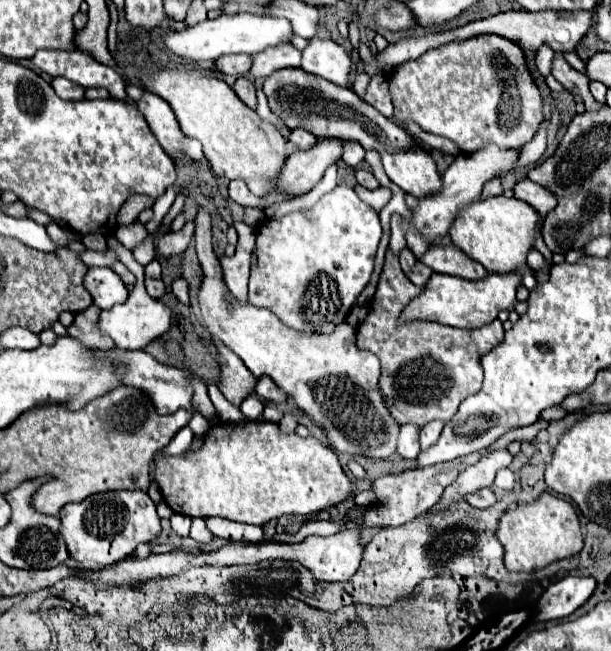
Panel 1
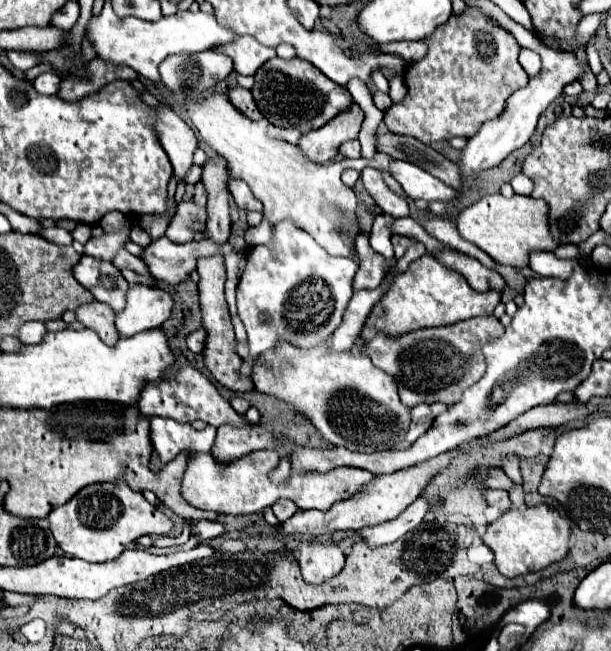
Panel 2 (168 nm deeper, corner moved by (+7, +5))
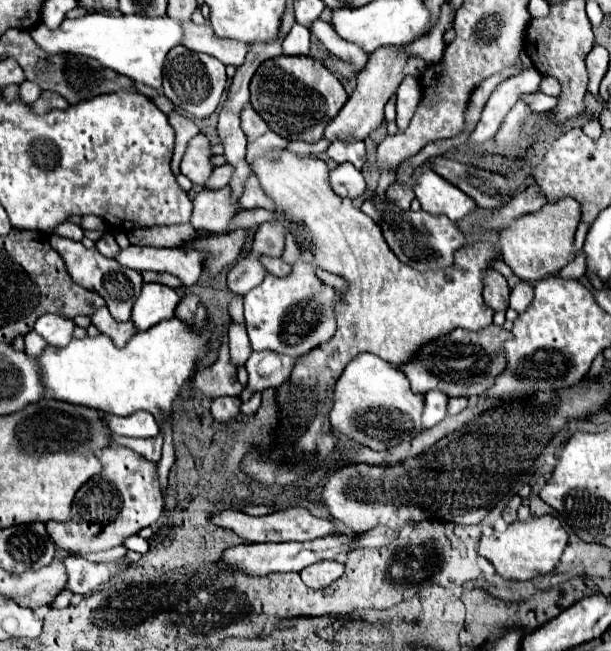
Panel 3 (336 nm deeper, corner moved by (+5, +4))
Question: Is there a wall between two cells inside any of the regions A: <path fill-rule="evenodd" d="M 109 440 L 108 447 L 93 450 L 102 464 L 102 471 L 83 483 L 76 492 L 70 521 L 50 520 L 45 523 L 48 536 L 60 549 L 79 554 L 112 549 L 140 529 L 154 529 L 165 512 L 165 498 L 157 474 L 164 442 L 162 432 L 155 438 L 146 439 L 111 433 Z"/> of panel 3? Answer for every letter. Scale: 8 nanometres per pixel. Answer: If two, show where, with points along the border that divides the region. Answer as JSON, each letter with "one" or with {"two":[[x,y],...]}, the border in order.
{"A":{"two":[[110,444],[127,446],[156,464]]}}

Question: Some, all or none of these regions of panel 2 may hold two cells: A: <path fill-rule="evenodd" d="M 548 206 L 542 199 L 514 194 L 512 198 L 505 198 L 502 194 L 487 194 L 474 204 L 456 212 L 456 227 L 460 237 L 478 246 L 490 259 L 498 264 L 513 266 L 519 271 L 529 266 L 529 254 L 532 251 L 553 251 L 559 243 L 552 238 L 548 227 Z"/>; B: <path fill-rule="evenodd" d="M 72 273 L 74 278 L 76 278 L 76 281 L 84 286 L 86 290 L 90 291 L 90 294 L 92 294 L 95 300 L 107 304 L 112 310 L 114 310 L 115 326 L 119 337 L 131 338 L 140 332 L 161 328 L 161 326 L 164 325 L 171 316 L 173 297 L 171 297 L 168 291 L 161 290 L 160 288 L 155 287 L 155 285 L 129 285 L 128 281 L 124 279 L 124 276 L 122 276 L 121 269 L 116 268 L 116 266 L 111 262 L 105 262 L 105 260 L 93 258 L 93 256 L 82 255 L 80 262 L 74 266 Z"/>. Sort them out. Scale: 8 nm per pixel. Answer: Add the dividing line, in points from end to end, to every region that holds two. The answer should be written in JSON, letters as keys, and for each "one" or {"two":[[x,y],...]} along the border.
{"A":"one","B":{"two":[[131,285],[125,293],[123,308],[115,313]]}}

